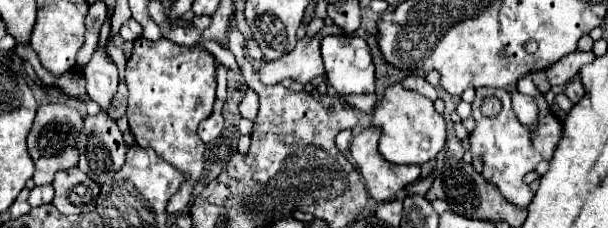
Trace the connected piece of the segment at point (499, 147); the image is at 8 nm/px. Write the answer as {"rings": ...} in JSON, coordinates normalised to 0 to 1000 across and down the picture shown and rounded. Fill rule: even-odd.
{"rings":[[[862,333],[852,360],[852,395],[859,412],[878,421],[882,447],[888,456],[885,570],[878,588],[872,588],[868,566],[852,535],[842,474],[840,417],[836,404],[826,404],[826,386],[786,386],[783,430],[776,447],[776,518],[783,526],[783,561],[773,579],[773,675],[776,675],[776,693],[793,702],[793,719],[796,719],[793,728],[793,772],[803,798],[809,798],[836,886],[842,886],[855,912],[865,912],[878,868],[878,842],[862,798],[862,772],[868,754],[875,754],[888,702],[905,702],[908,693],[911,649],[918,640],[918,614],[924,614],[924,535],[908,500],[895,412],[878,377],[872,333]],[[803,421],[819,421],[826,452],[826,491],[816,518],[796,518],[789,500],[789,456]]]}

